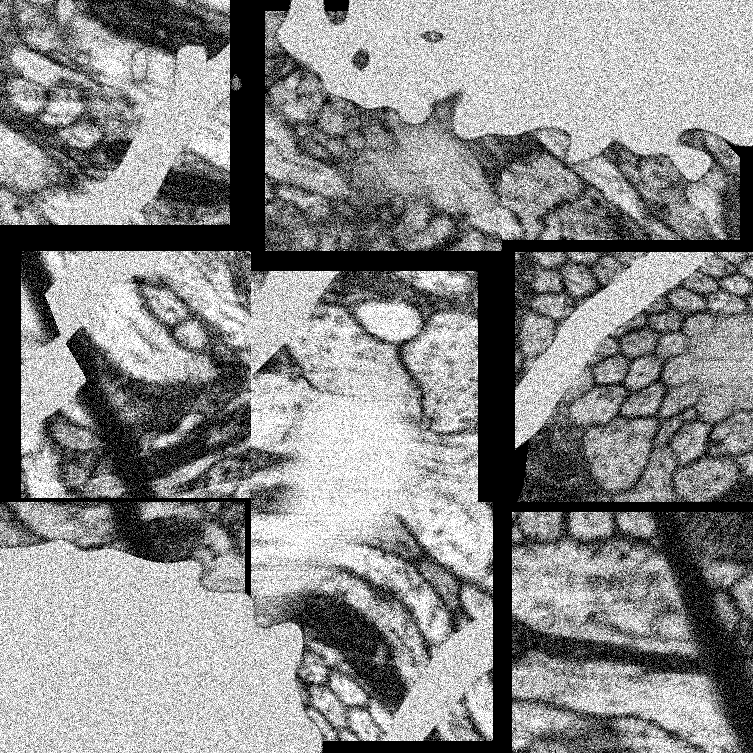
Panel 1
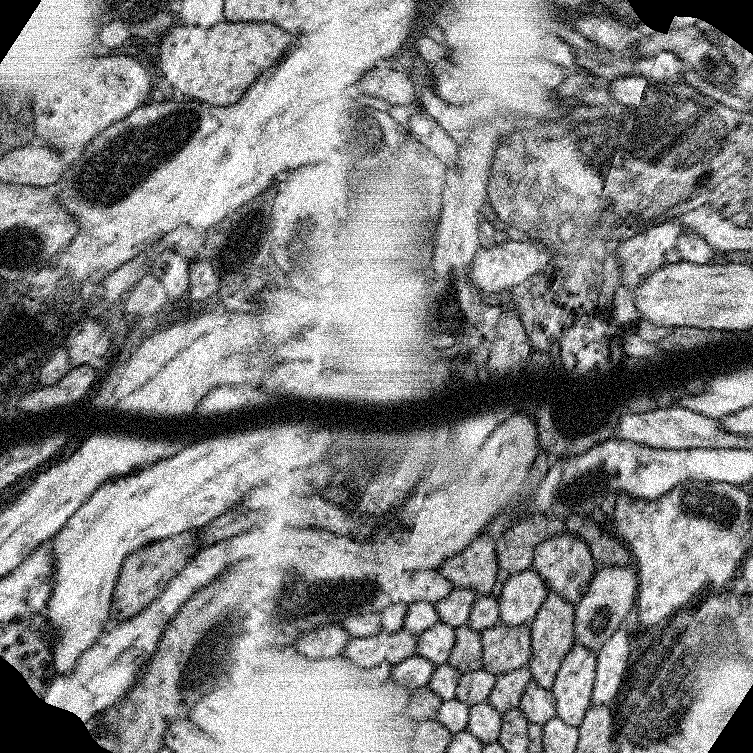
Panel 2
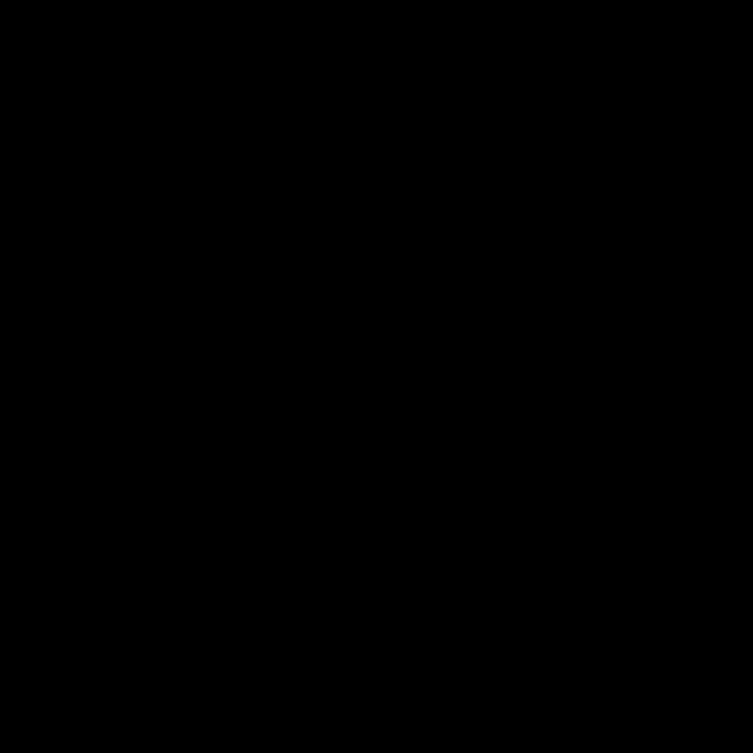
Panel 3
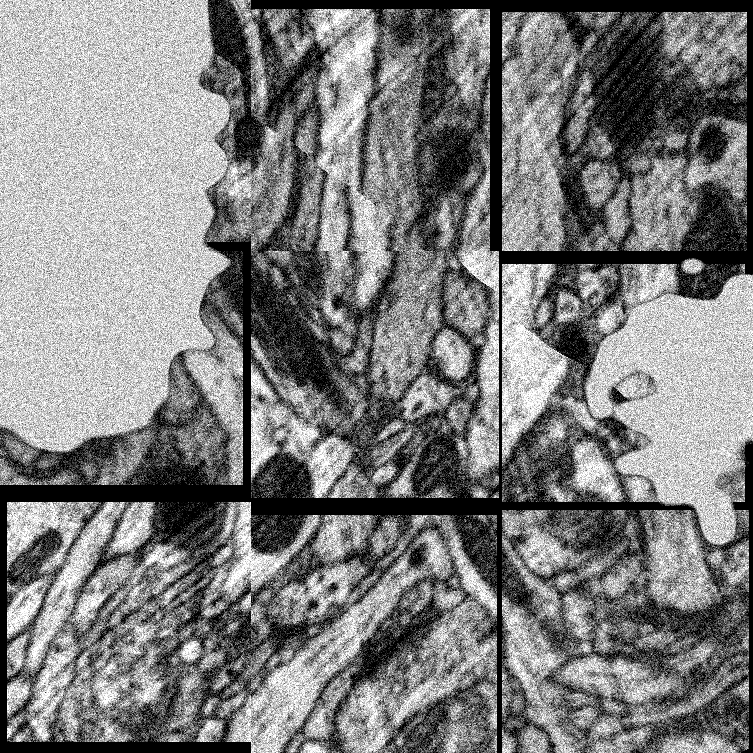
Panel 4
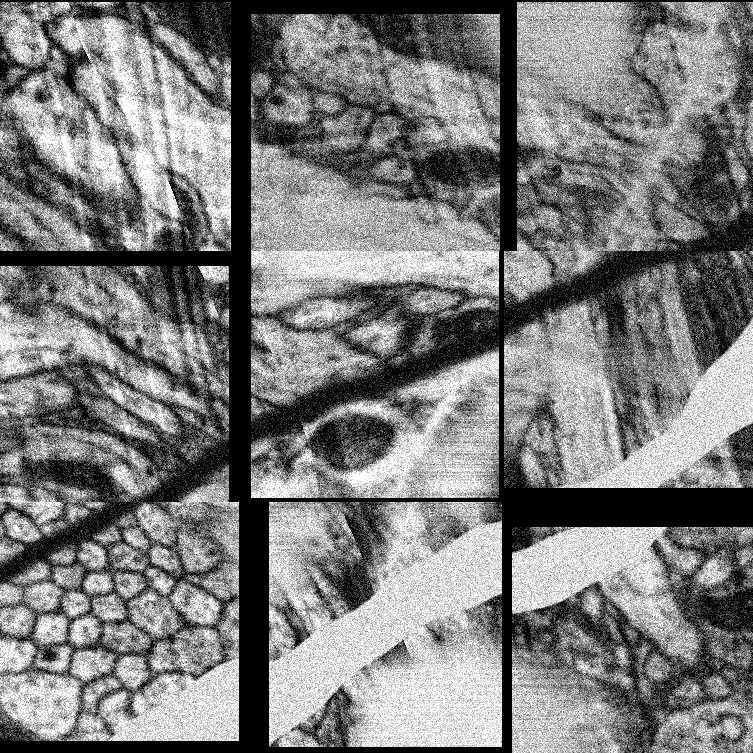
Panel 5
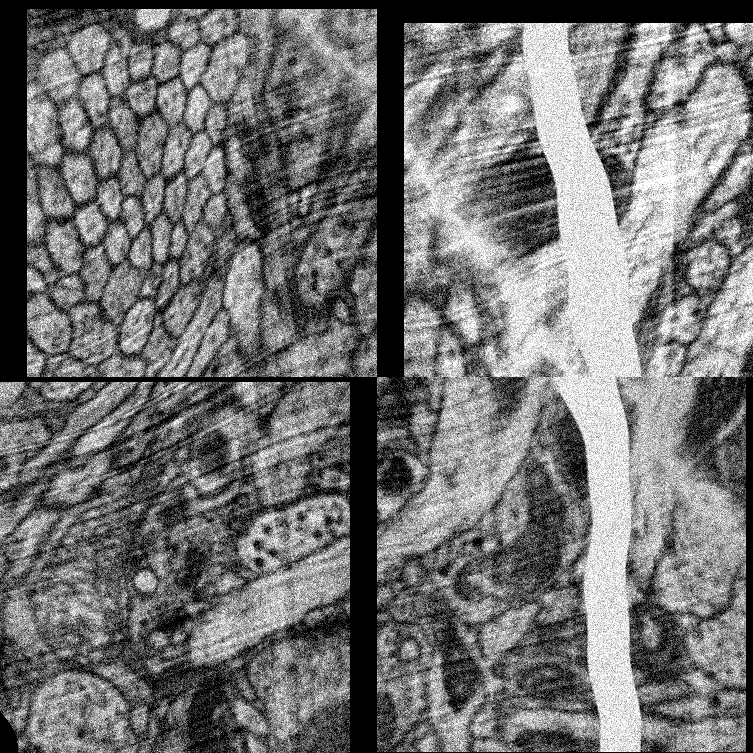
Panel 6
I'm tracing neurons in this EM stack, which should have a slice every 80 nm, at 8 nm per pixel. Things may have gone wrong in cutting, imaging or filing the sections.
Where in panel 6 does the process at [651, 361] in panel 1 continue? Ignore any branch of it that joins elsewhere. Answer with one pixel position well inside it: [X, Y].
[80, 179]

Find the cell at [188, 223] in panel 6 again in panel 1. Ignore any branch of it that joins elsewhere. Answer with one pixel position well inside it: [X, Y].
[360, 722]

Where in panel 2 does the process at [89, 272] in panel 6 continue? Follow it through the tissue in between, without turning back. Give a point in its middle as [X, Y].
[508, 691]

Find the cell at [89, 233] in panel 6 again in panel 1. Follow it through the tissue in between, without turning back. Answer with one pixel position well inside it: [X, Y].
[679, 370]

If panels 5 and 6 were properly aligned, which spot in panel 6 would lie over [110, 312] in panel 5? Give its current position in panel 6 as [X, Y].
[496, 118]

